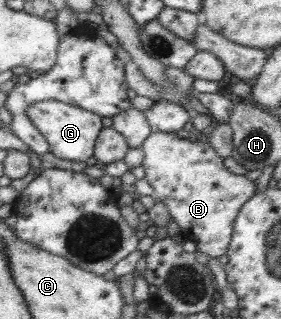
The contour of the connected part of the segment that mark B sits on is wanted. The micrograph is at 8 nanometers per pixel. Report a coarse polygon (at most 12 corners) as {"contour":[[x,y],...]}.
{"contour":[[150,132],[141,166],[211,259],[227,254],[256,181],[212,145]]}

